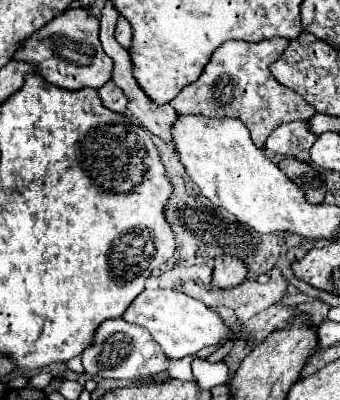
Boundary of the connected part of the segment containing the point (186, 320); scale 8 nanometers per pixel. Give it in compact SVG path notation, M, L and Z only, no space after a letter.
M145 289L133 299L131 307L127 307L123 319L145 327L171 359L195 355L203 347L221 347L231 341L233 335L233 331L213 309L175 289Z

